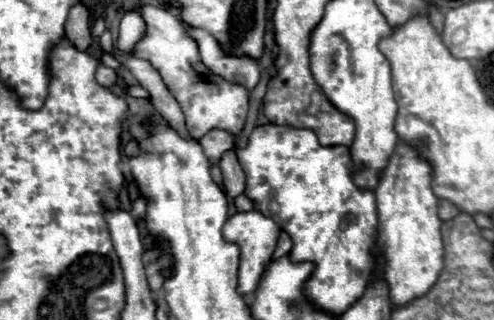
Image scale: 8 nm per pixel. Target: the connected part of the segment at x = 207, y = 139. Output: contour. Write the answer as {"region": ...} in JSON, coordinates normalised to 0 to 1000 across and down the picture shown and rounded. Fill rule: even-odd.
{"region":[[[427,406],[403,438],[403,450],[407,450],[415,488],[423,494],[423,506],[443,513],[451,475],[480,456],[480,425],[472,425],[468,413],[455,413],[455,406]]]}

